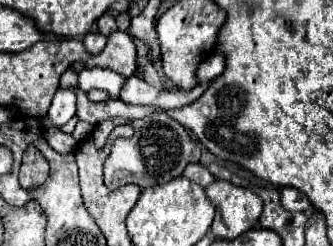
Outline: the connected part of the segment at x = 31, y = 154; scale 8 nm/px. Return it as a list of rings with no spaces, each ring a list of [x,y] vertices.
[[[28,148],[22,160],[20,168],[20,182],[22,186],[36,186],[38,182],[44,182],[48,176],[48,162],[36,148]]]

